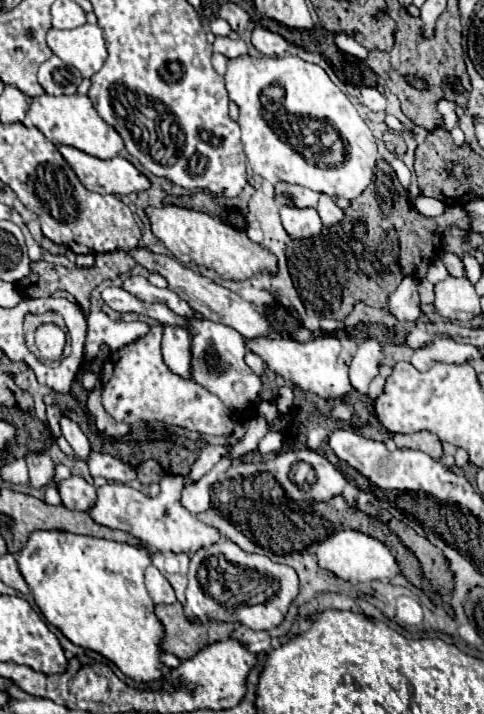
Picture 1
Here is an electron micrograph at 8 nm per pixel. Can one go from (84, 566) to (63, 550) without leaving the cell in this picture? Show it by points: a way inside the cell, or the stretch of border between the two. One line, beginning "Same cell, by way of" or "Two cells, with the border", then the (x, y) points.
Same cell, by way of (75, 555)

